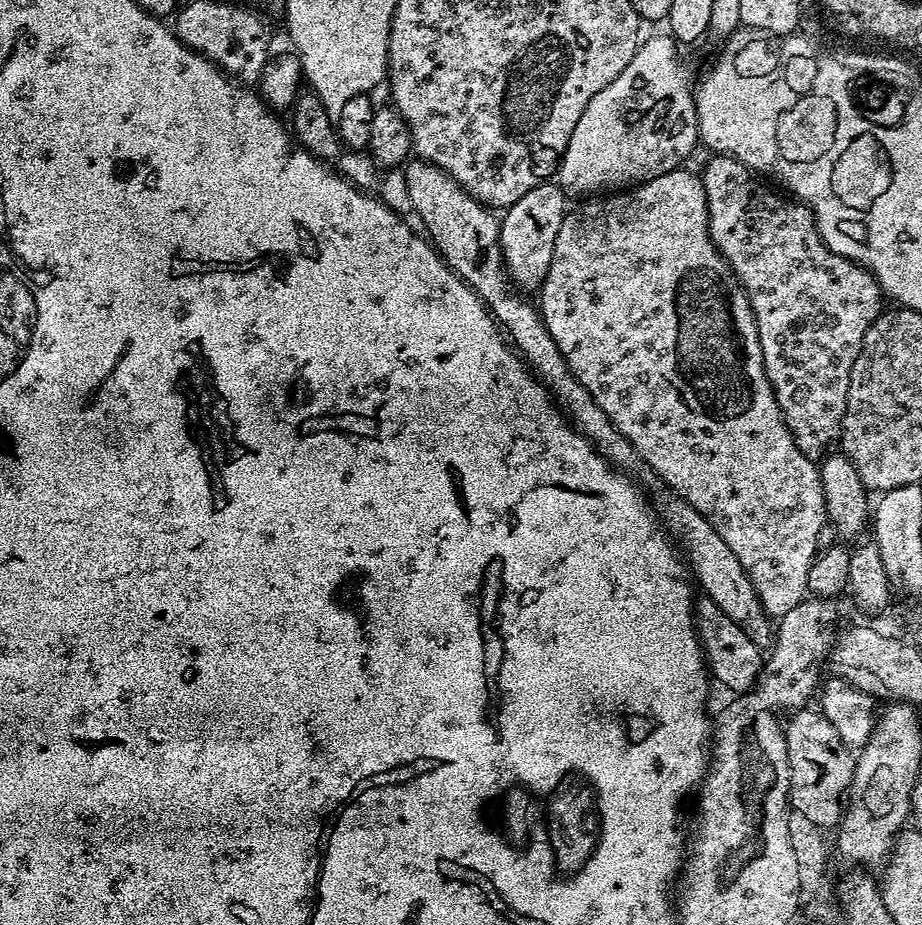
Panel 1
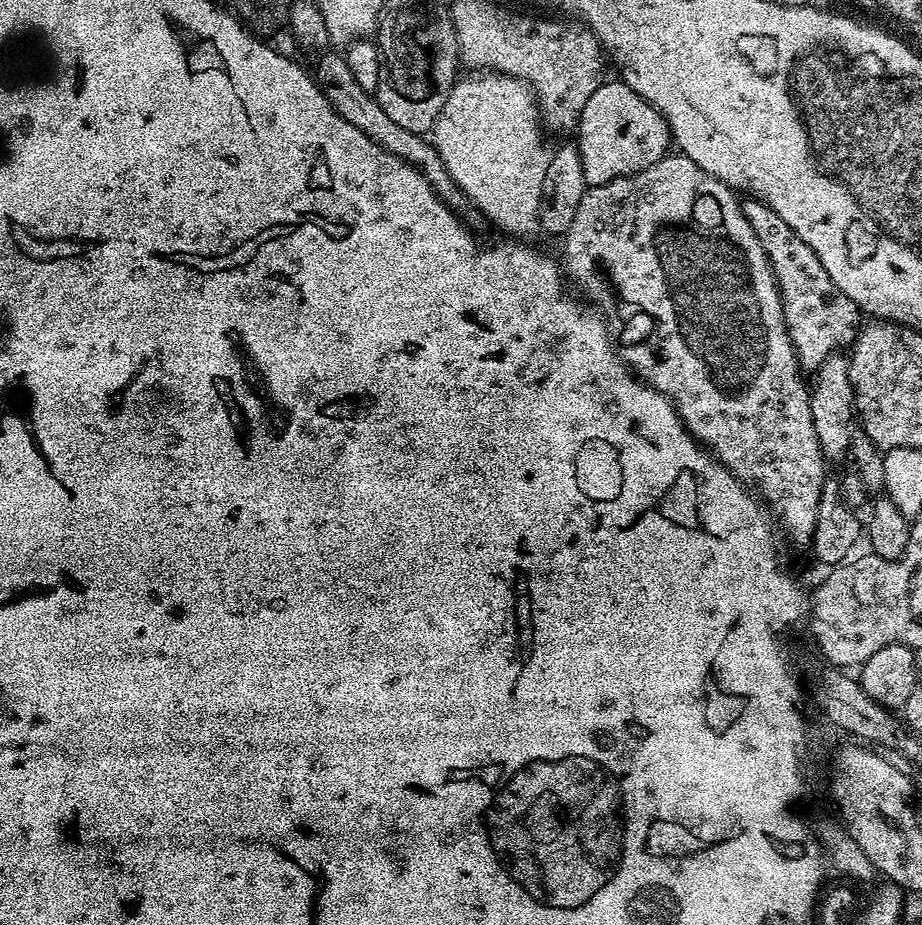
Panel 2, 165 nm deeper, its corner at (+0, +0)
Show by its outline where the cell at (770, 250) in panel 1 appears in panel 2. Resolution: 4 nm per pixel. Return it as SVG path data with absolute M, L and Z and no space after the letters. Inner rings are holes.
M748 198L743 201L742 207L746 214L746 222L750 222L750 230L758 234L758 242L762 244L762 250L772 267L772 276L780 291L784 325L796 351L797 361L805 373L815 373L826 358L847 349L855 341L862 324L860 308L854 302L850 302L850 298L846 298L846 294L838 290L838 286L834 286L830 274L826 274L826 266L818 262L818 254L814 254L814 250L810 250L810 246L806 246L806 242L802 242L802 238L798 238L798 234L794 234L794 230L790 230L790 226L786 226L786 222L782 222L782 218L774 214L774 210L770 210L770 206L766 206L761 200Z

